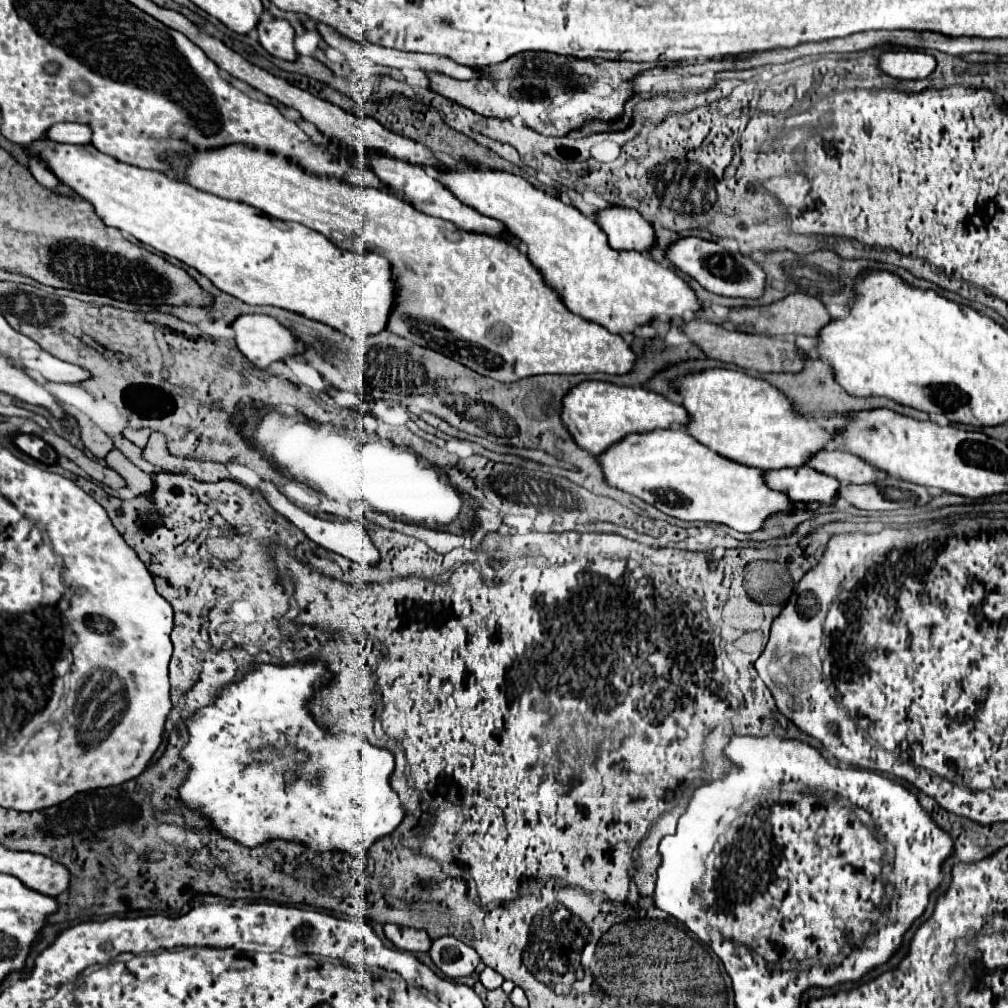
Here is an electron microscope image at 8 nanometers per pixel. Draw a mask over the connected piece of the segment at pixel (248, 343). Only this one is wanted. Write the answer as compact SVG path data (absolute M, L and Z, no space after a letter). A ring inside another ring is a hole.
M246 314L232 324L240 352L258 368L266 368L286 356L306 352L306 344L298 340L278 320L264 314Z

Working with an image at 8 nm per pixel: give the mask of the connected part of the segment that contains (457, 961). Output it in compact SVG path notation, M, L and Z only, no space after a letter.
M444 936L436 938L430 948L430 958L432 962L440 968L440 972L448 978L460 978L460 976L470 976L474 974L480 956L474 948L466 946L464 942Z

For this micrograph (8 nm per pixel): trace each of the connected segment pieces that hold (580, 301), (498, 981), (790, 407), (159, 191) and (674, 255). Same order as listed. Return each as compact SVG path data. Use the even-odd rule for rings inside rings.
M470 164L466 166L464 172L458 170L456 166L452 168L454 172L446 172L446 176L440 174L442 184L446 184L464 204L470 204L484 216L494 216L496 220L502 220L508 226L508 232L526 244L528 258L534 262L538 270L542 270L544 280L560 294L566 308L572 310L574 314L604 326L612 334L624 336L636 334L638 328L650 324L656 318L668 322L688 320L688 316L694 316L696 312L702 310L702 304L698 302L694 290L672 268L666 268L640 252L626 252L626 250L618 252L610 248L608 236L600 230L600 226L594 220L586 218L578 208L564 204L560 198L534 188L530 182L514 174L478 170Z
M484 968L484 970L480 972L480 982L482 982L488 990L494 990L494 988L500 988L500 986L502 986L504 978L502 978L496 970L492 970L492 968Z
M714 368L692 376L682 376L678 380L678 388L684 396L684 408L690 412L690 424L686 426L688 432L698 436L698 440L702 440L702 444L710 446L714 452L730 456L730 460L738 460L740 464L750 464L764 470L802 468L814 454L826 450L828 446L828 442L822 442L822 424L808 420L782 390L762 378L748 376L742 370Z
M38 140L32 144L32 150L50 164L60 182L88 200L108 226L128 232L142 244L196 268L222 292L240 298L246 304L268 304L302 314L310 320L328 324L350 338L368 338L386 330L388 318L396 306L396 276L392 264L384 256L342 250L320 232L298 222L274 220L248 204L218 198L154 170L122 164L120 160L98 152L92 144L62 146L52 140Z
M694 236L678 238L668 250L668 260L678 270L682 270L682 272L690 274L694 280L698 280L702 288L706 288L708 292L720 294L720 296L758 300L766 290L766 274L758 264L754 264L754 260L750 260L748 256L742 256L740 252L724 250L716 242L708 242L708 240L694 238Z

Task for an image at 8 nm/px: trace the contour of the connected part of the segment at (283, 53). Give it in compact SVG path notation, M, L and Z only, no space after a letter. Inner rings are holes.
M262 20L258 24L258 36L264 50L274 58L288 62L298 58L294 50L294 28L286 20Z

